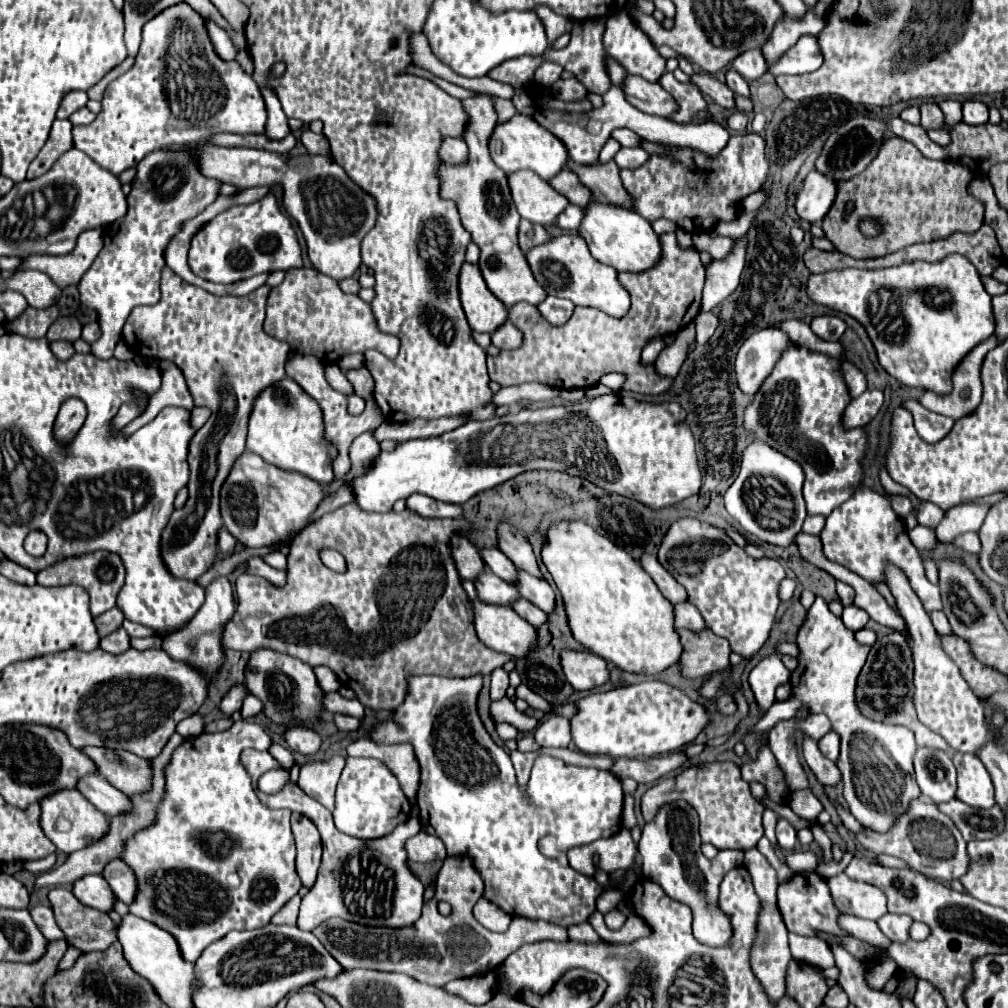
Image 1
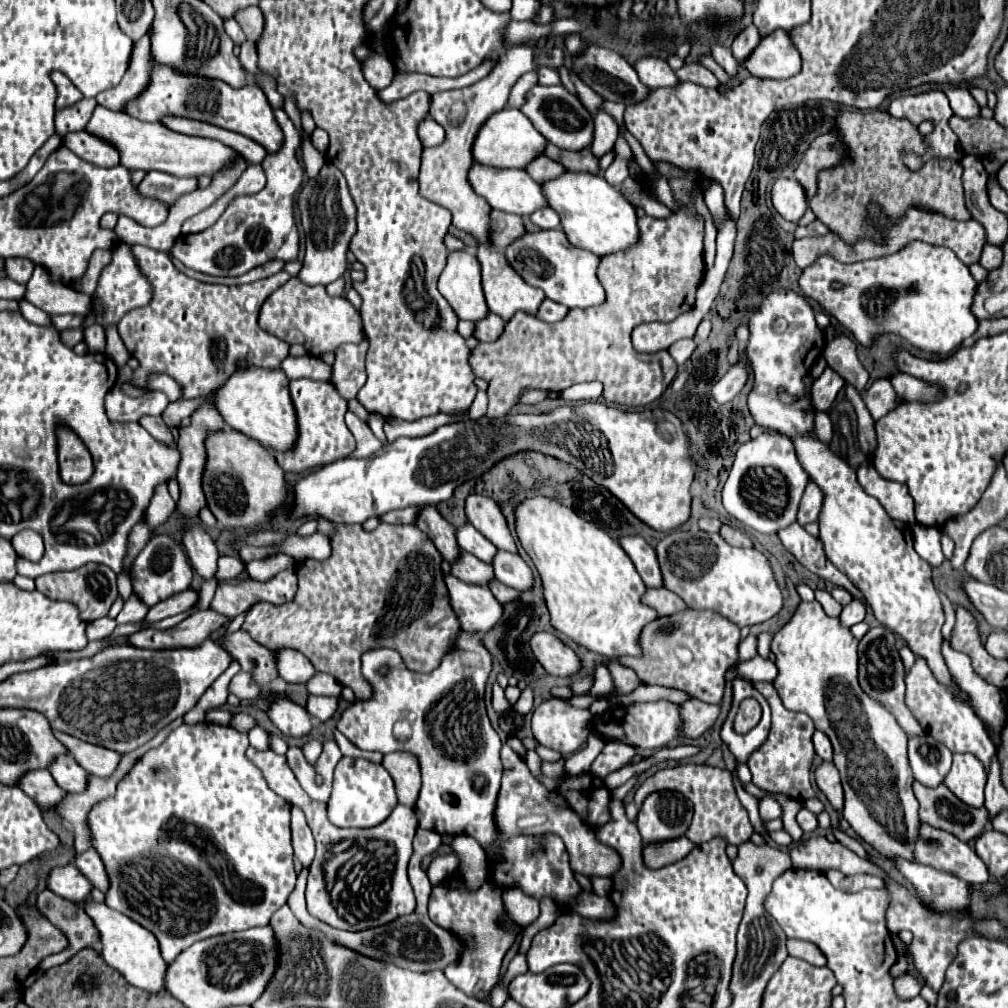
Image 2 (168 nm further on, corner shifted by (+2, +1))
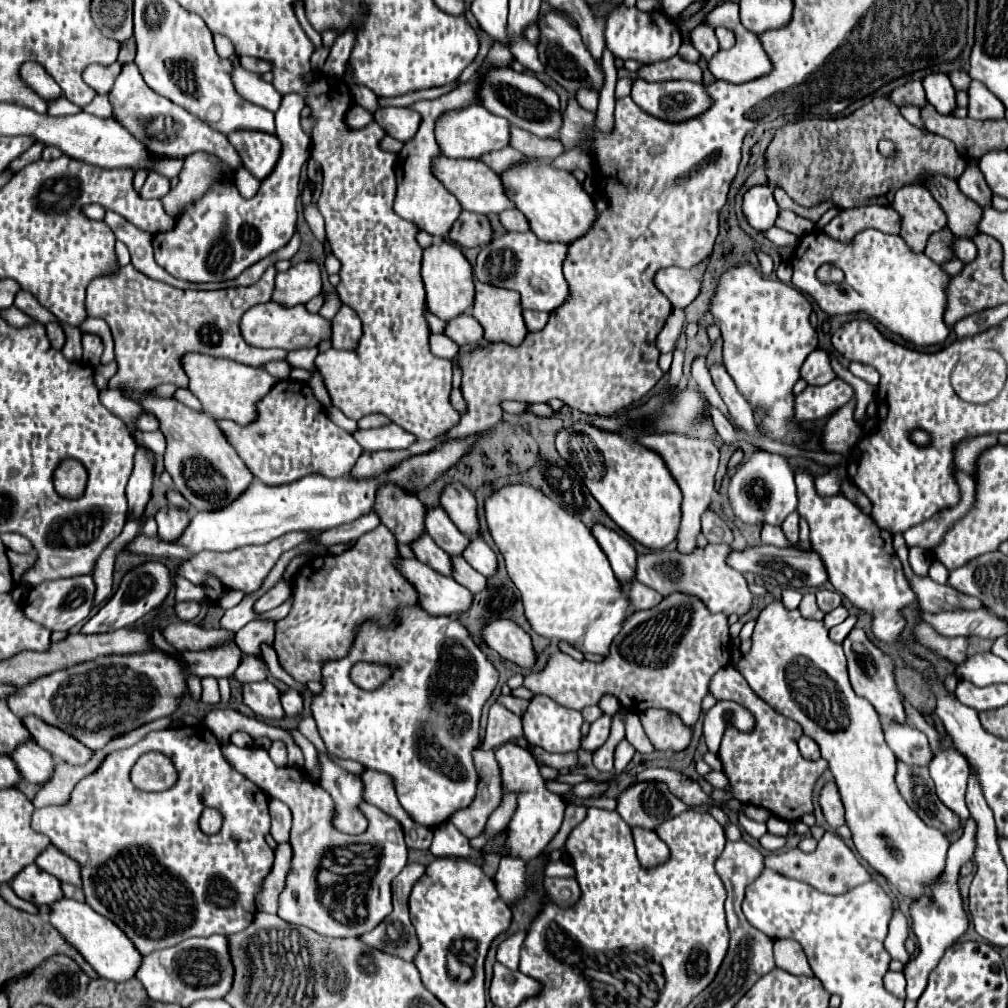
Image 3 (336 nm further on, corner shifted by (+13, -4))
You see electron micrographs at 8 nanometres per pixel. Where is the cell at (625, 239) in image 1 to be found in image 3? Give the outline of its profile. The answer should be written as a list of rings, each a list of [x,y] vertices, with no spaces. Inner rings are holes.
[[[527,160],[513,166],[509,172],[503,172],[501,180],[517,210],[527,216],[531,230],[541,240],[571,244],[579,236],[587,234],[593,228],[595,220],[601,216],[601,212],[595,208],[591,194],[585,192],[583,184],[571,172],[557,170],[549,162]]]

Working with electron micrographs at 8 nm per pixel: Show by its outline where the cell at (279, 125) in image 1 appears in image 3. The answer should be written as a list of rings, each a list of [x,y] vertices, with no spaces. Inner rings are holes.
[[[287,94],[283,96],[281,108],[275,112],[275,134],[281,140],[281,156],[273,168],[273,172],[261,180],[259,192],[245,200],[233,188],[231,182],[227,184],[215,184],[201,200],[197,200],[193,206],[189,206],[183,216],[175,222],[175,228],[163,234],[153,236],[153,248],[155,248],[155,262],[165,268],[169,274],[175,278],[187,280],[187,282],[223,282],[223,280],[233,280],[239,276],[245,268],[253,266],[255,262],[267,258],[269,254],[277,252],[283,248],[291,236],[295,234],[295,222],[297,222],[297,196],[299,196],[299,176],[301,176],[301,166],[309,158],[309,136],[301,126],[301,110],[305,102],[299,94]]]

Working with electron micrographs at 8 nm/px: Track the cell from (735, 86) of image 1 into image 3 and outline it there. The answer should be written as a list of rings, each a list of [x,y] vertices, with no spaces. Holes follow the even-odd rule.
[[[699,24],[697,30],[691,32],[691,42],[693,46],[701,52],[701,56],[709,62],[711,56],[715,56],[719,52],[719,44],[717,44],[717,38],[715,38],[715,30],[705,26],[705,24]]]

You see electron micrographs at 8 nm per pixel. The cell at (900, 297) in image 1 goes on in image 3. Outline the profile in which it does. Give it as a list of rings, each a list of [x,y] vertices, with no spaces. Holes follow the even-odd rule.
[[[865,230],[859,232],[851,244],[841,244],[823,232],[809,232],[799,240],[791,264],[793,286],[811,296],[829,316],[865,312],[915,346],[943,344],[951,332],[943,320],[951,276],[929,256],[911,252],[901,236]],[[823,264],[841,268],[845,272],[845,282],[829,286],[821,284],[815,278],[815,272]]]

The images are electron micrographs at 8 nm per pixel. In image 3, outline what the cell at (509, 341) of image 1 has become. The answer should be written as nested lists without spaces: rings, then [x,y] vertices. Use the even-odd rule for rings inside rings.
[[[461,314],[455,320],[449,320],[445,334],[451,340],[455,340],[459,346],[483,342],[483,328],[471,314]]]

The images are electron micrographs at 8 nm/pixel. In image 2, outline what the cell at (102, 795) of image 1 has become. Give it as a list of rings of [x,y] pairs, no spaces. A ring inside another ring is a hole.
[[[70,753],[58,755],[48,765],[48,771],[52,773],[58,787],[62,787],[64,791],[82,791],[82,787],[86,787],[88,773],[76,763],[76,759]]]

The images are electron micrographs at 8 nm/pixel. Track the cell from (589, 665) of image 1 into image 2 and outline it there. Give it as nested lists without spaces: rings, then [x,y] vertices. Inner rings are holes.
[[[540,631],[534,633],[528,641],[532,655],[536,657],[536,661],[550,673],[556,677],[570,677],[572,673],[576,673],[580,669],[580,661],[578,655],[566,647],[560,639],[556,639],[552,633]]]

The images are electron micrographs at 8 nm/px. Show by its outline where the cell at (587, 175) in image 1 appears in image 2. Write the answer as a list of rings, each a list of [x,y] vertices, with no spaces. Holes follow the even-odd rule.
[[[546,143],[544,155],[562,163],[566,167],[566,171],[582,171],[582,173],[596,173],[596,175],[600,173],[598,159],[592,155],[592,151],[588,147],[584,147],[580,151],[568,151],[568,149],[560,149],[552,143]]]

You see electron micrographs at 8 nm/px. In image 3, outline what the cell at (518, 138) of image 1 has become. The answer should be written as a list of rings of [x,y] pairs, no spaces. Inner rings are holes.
[[[469,106],[457,112],[447,112],[437,128],[437,142],[441,146],[443,156],[447,158],[467,158],[467,160],[479,160],[483,154],[493,152],[493,150],[503,150],[509,146],[511,142],[511,124],[509,120],[491,114],[487,108],[483,106]]]

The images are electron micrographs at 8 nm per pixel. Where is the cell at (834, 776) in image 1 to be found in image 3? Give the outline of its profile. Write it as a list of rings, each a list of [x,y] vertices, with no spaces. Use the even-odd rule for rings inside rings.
[[[825,782],[825,786],[821,788],[819,804],[821,804],[825,820],[827,820],[827,824],[831,828],[837,828],[837,826],[845,824],[845,820],[843,820],[843,804],[841,804],[837,786],[833,782]]]

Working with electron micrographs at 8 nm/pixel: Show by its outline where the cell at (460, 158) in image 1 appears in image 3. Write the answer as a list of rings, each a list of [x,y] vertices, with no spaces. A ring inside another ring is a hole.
[[[377,108],[375,112],[375,122],[381,124],[381,128],[397,138],[399,142],[407,142],[415,138],[415,132],[419,130],[421,116],[417,112],[411,112],[407,108]]]

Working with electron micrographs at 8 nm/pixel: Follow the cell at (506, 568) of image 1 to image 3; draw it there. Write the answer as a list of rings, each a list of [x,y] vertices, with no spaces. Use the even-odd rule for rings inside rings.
[[[441,506],[427,510],[427,534],[433,538],[433,542],[443,548],[451,556],[463,556],[465,548],[469,546],[469,538],[457,530],[457,526],[451,522],[451,518],[445,514]]]

